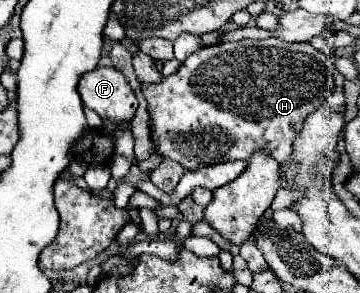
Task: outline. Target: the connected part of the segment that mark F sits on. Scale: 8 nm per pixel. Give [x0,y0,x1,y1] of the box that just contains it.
[79,67,137,121]

